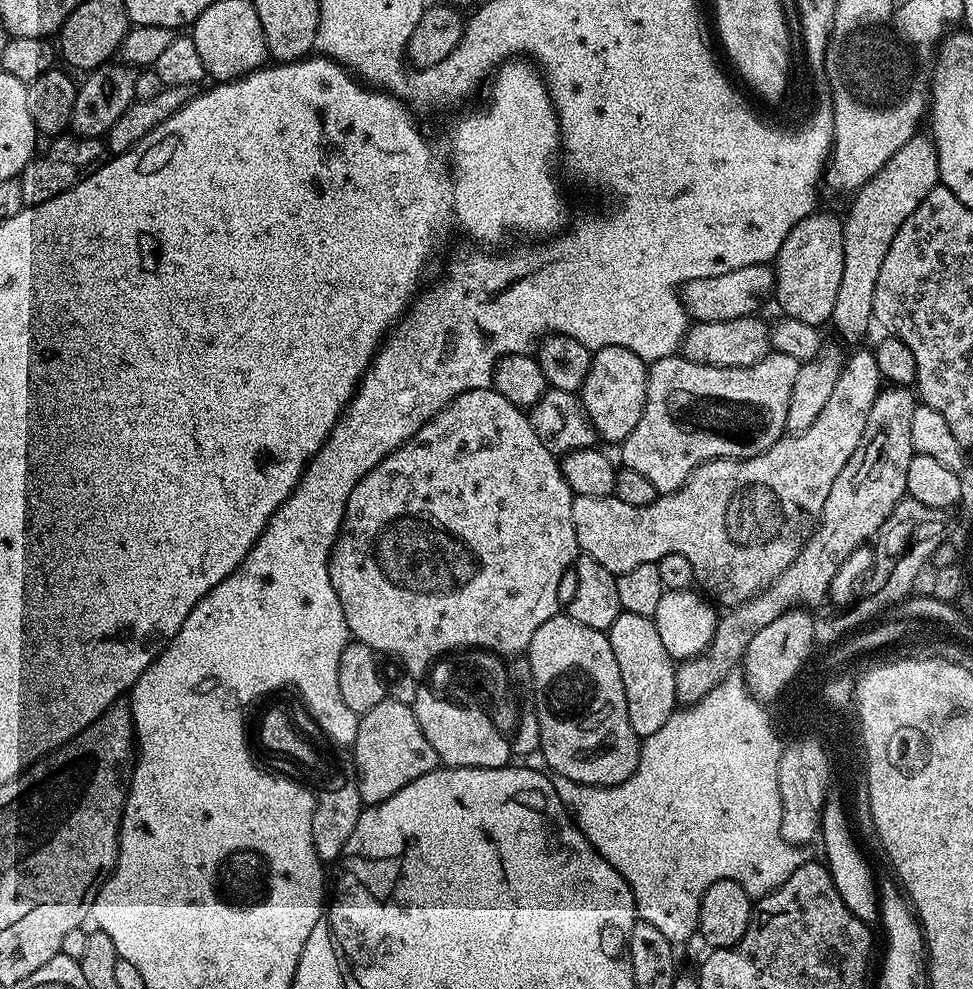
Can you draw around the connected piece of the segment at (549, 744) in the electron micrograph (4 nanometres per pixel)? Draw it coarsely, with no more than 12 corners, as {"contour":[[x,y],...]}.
{"contour":[[567,614],[526,649],[549,769],[614,786],[638,766],[607,632]]}

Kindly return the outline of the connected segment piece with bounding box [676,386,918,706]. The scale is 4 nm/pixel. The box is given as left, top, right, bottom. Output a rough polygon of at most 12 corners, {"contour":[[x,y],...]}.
{"contour":[[878,393],[864,441],[834,478],[811,536],[763,592],[716,621],[677,667],[695,704],[750,638],[831,579],[906,496],[917,397]]}

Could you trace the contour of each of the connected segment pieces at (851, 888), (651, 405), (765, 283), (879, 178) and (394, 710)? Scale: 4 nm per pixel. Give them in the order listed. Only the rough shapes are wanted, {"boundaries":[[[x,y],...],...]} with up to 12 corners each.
{"boundaries":[[[829,787],[820,820],[824,863],[846,906],[879,919],[878,890],[854,844],[842,796]],[[801,361],[648,364],[619,463],[678,491],[785,435]],[[755,264],[694,278],[679,294],[693,321],[757,315],[775,271]],[[917,134],[851,197],[831,327],[856,344],[894,234],[940,184]],[[412,705],[360,716],[354,777],[368,806],[438,767]]]}

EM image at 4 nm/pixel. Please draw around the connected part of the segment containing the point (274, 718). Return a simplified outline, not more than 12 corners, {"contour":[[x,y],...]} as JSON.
{"contour":[[295,690],[252,701],[246,740],[265,769],[313,793],[346,780]]}

